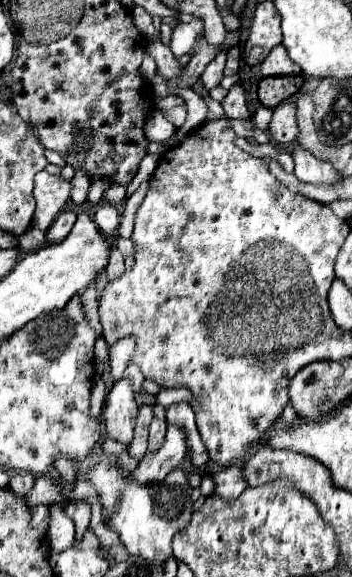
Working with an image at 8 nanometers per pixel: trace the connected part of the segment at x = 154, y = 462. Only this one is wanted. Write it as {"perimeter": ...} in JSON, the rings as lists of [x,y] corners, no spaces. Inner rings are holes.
{"perimeter":[[[168,425],[168,433],[164,439],[164,445],[156,453],[148,453],[138,467],[132,471],[130,479],[136,483],[162,483],[162,479],[174,471],[182,459],[186,457],[186,435],[180,427]]]}

